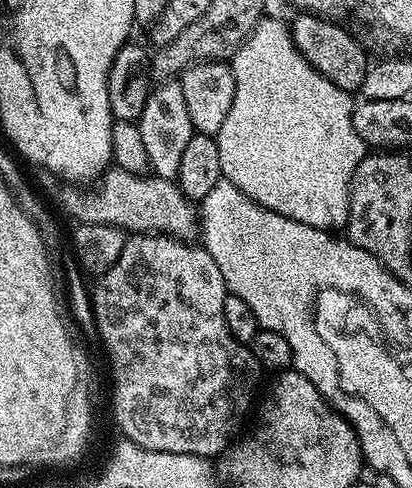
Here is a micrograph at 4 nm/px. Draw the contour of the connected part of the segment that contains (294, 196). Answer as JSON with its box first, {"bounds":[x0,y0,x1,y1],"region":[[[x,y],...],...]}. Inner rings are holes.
{"bounds":[215,19,366,231],"region":[[[261,19],[252,28],[252,34],[230,61],[236,84],[234,104],[226,123],[222,123],[222,131],[215,135],[223,180],[234,183],[254,203],[286,219],[329,231],[343,230],[348,224],[348,189],[356,165],[366,155],[365,143],[354,131],[353,94],[334,87],[330,79],[306,63],[285,22],[268,20]]]}

